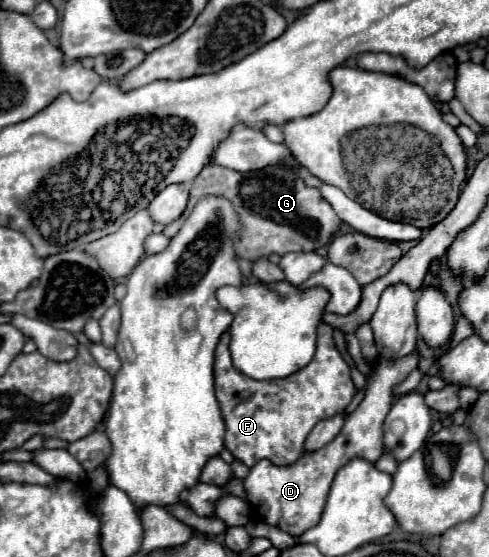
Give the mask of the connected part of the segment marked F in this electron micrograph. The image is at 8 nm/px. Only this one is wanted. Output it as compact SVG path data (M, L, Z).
M326 323L318 327L314 359L304 369L284 379L256 381L246 377L232 365L232 359L226 351L228 343L230 333L226 331L216 347L214 363L216 397L226 421L224 447L248 467L254 467L262 459L268 459L274 465L292 465L302 455L304 439L312 427L322 419L344 413L356 393L350 377L350 365L336 349L332 327Z

